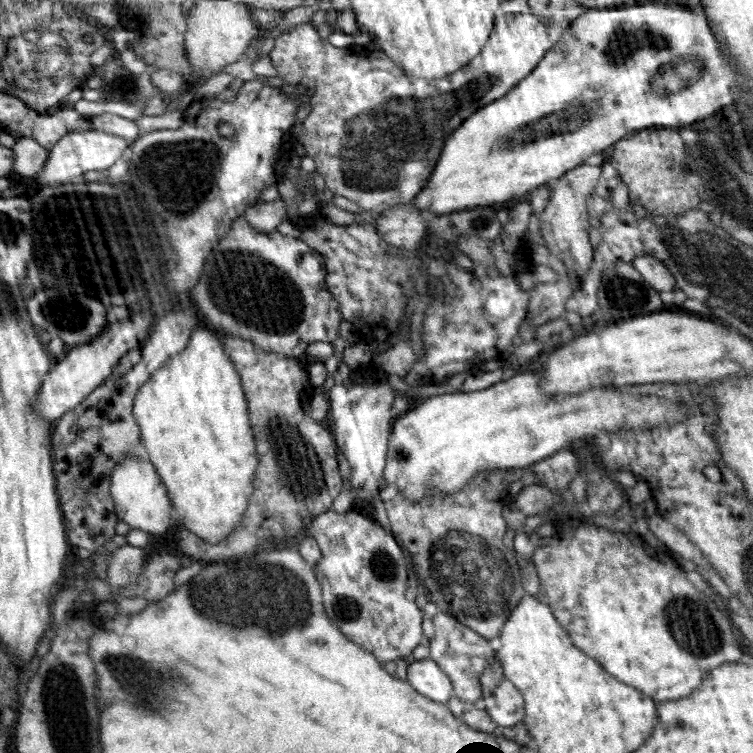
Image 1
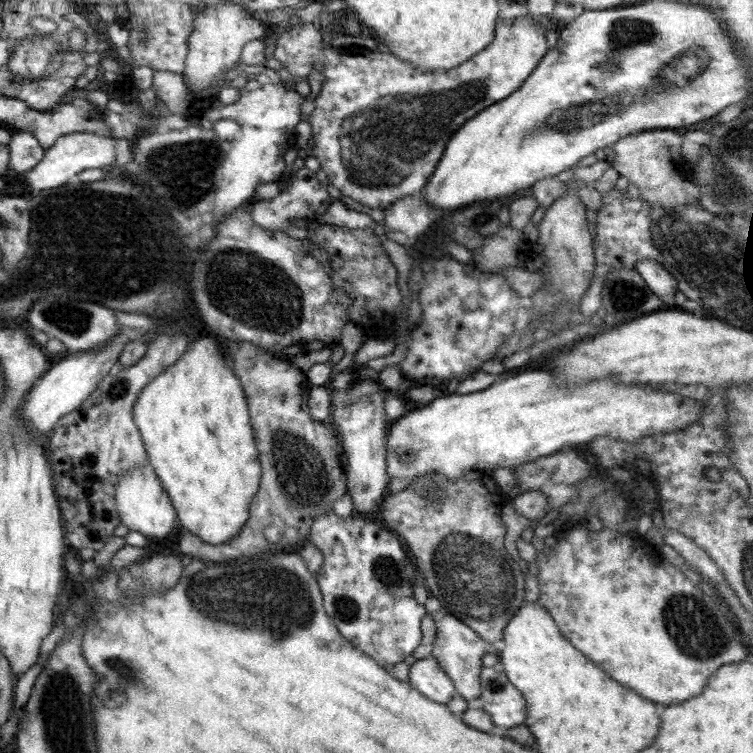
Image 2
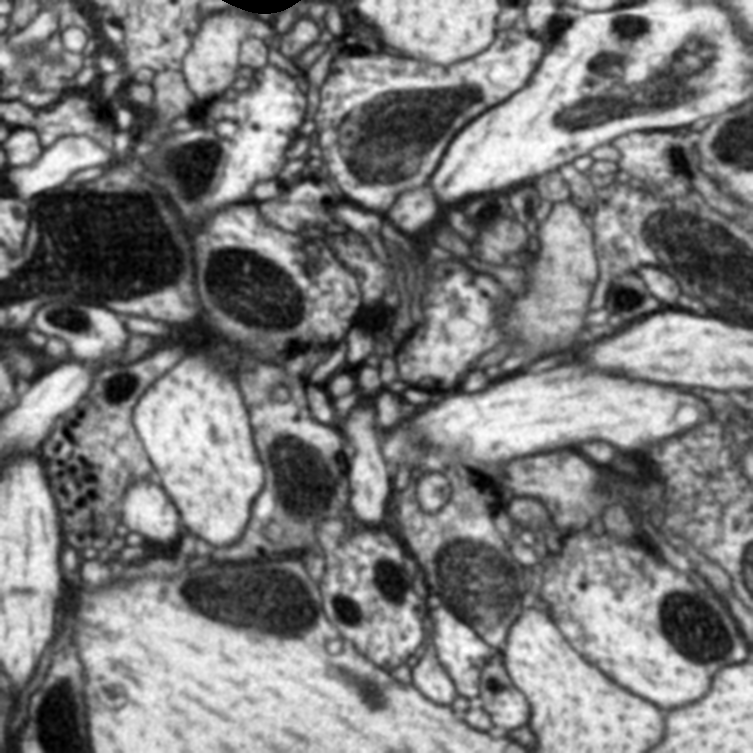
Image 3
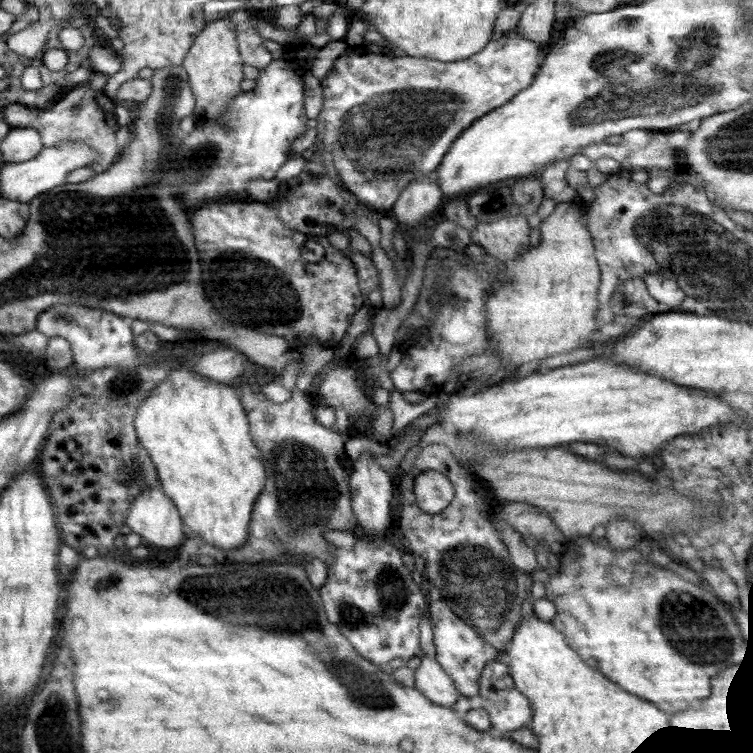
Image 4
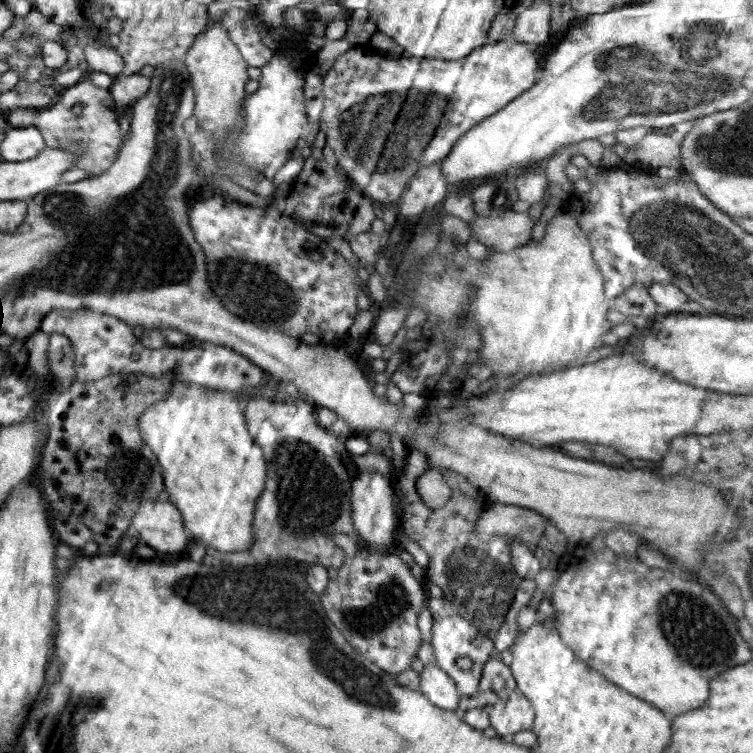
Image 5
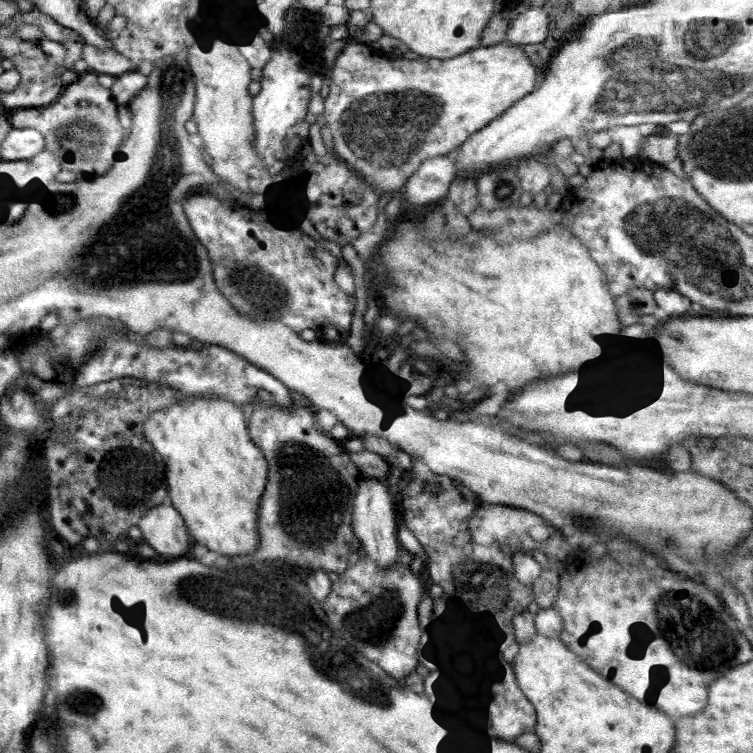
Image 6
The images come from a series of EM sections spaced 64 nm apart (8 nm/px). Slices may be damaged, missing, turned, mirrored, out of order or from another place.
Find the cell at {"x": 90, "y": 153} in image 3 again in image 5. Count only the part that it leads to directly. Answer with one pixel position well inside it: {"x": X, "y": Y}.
{"x": 10, "y": 182}

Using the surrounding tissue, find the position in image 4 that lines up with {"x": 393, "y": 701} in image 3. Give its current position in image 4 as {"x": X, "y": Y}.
{"x": 393, "y": 701}

